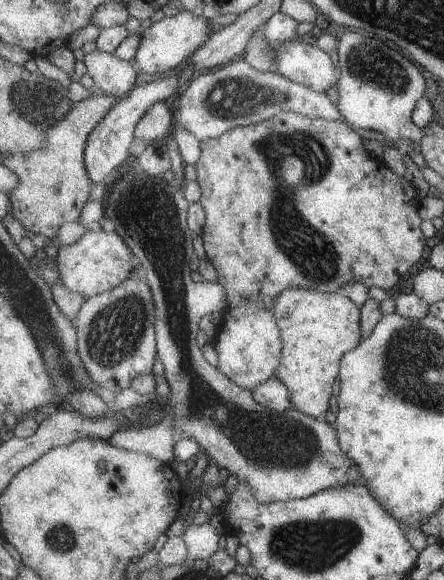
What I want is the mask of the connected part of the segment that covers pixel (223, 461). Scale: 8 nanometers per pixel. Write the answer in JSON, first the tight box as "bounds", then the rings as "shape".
{"bounds":[101,164,366,502],"shape":[[[136,164],[133,165],[131,171],[126,173],[123,178],[116,180],[115,186],[112,190],[108,191],[101,199],[104,205],[105,215],[110,217],[116,226],[116,232],[123,238],[123,241],[128,245],[128,248],[132,251],[132,254],[139,259],[141,265],[147,273],[147,279],[150,286],[153,288],[153,295],[157,301],[157,345],[159,350],[159,359],[162,361],[165,369],[165,378],[171,388],[170,395],[168,396],[167,406],[163,407],[163,411],[166,414],[173,415],[173,429],[174,429],[174,442],[180,441],[180,439],[188,438],[195,441],[197,444],[204,448],[209,459],[215,462],[218,467],[224,467],[230,474],[235,475],[241,482],[247,482],[253,489],[259,500],[262,502],[274,502],[274,501],[287,501],[292,499],[307,499],[313,497],[319,492],[330,490],[331,488],[354,486],[362,484],[366,487],[365,475],[361,473],[361,469],[357,465],[354,459],[350,458],[348,452],[342,448],[341,439],[338,436],[337,428],[330,423],[325,423],[318,418],[314,418],[305,414],[302,414],[298,409],[291,408],[284,412],[278,412],[268,407],[258,404],[253,399],[253,391],[247,388],[239,387],[234,381],[231,381],[218,367],[212,367],[206,359],[204,359],[204,353],[202,353],[202,335],[200,333],[200,321],[204,315],[213,314],[214,311],[227,311],[229,304],[227,303],[226,289],[219,283],[210,283],[210,281],[203,281],[202,283],[196,283],[192,279],[192,269],[190,269],[190,263],[193,263],[194,255],[194,243],[192,243],[193,230],[189,225],[189,208],[191,204],[186,201],[184,197],[183,189],[176,189],[172,182],[166,182],[161,179],[160,176],[149,177],[140,167]]]}

